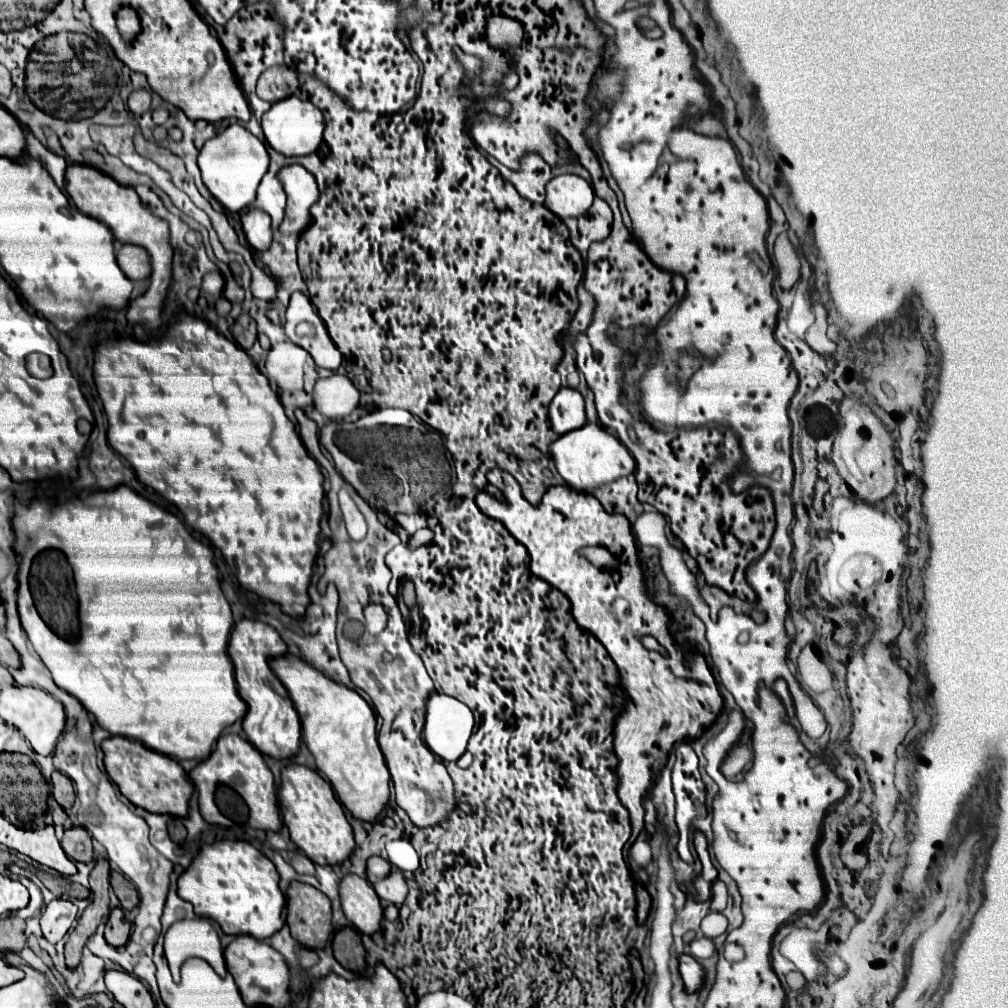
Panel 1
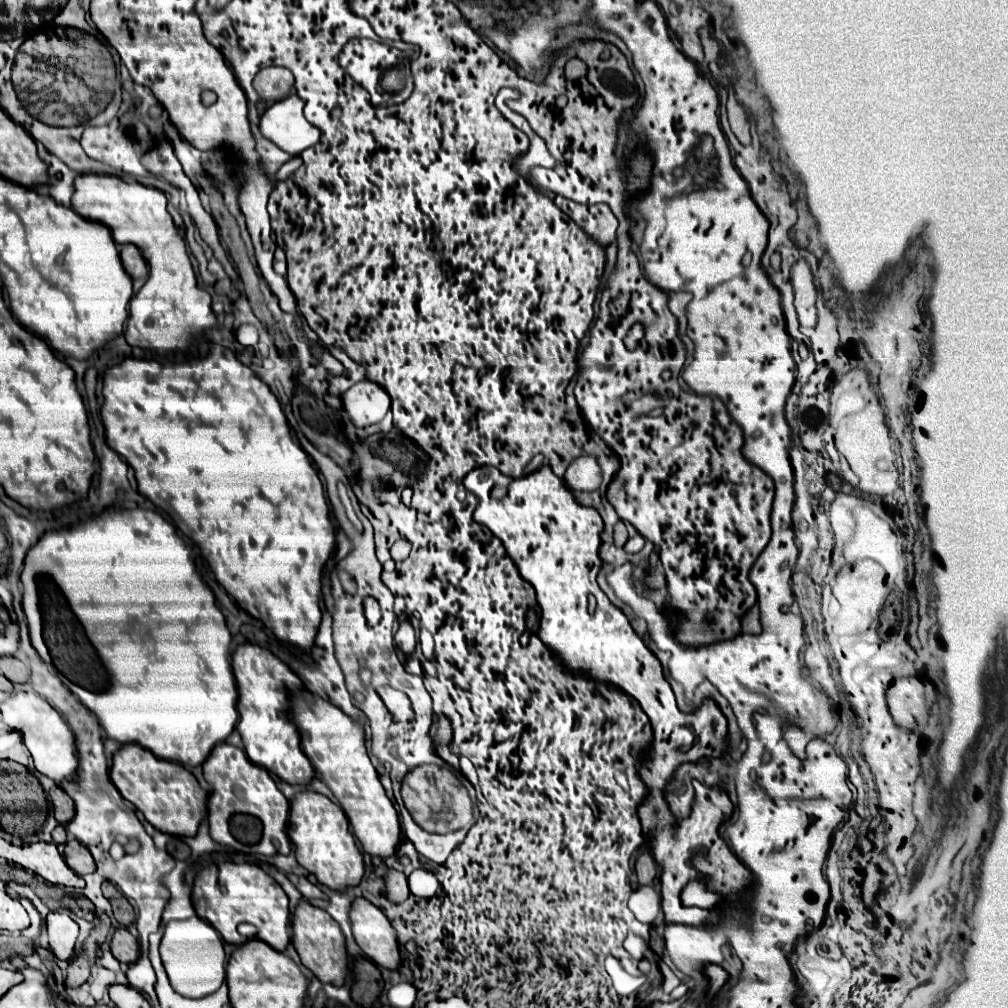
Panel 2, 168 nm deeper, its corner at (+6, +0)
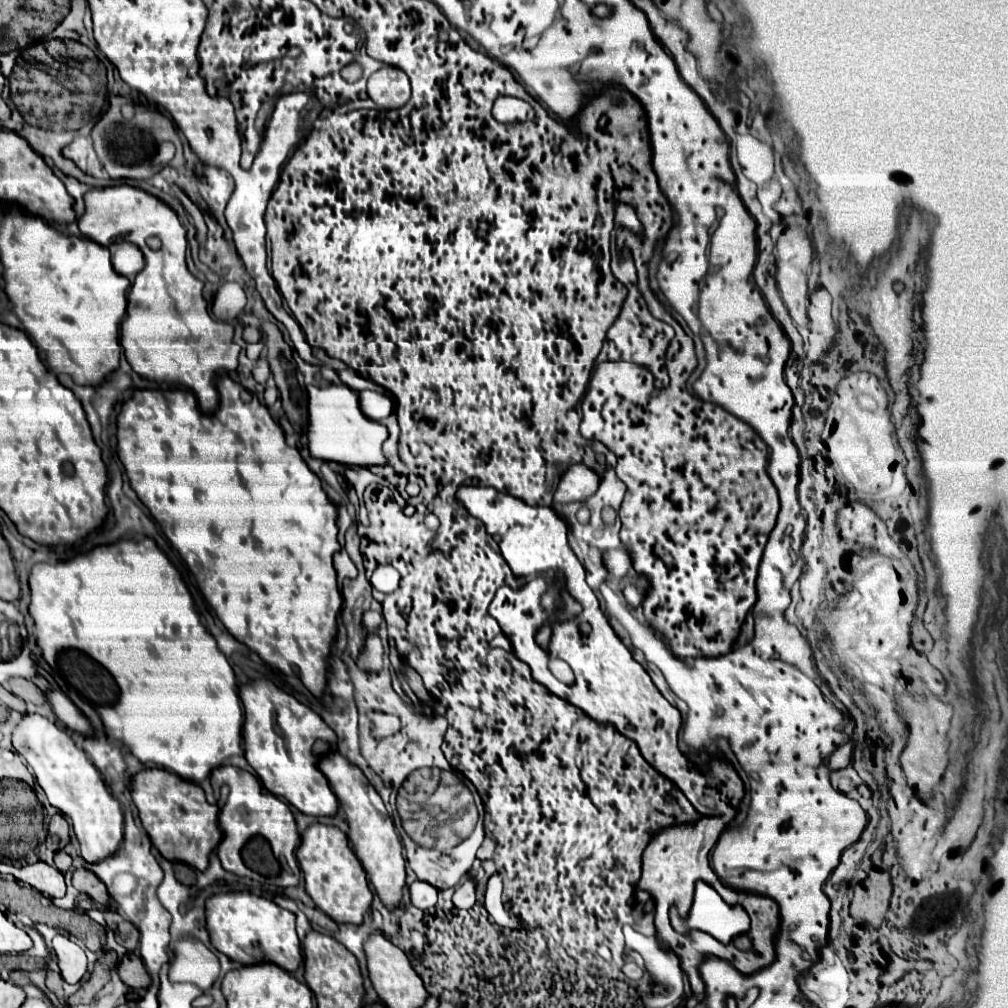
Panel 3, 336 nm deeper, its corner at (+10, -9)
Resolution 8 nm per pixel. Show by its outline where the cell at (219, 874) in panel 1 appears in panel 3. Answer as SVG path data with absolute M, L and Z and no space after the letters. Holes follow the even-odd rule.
M252 893L214 895L206 901L206 923L214 947L236 963L254 965L256 963L256 951L252 951L254 945L262 949L264 961L288 969L288 973L294 973L302 963L300 939L298 935L288 935L288 933L296 933L294 915L286 909L280 909L276 903L264 897ZM278 943L286 943L286 945L278 945Z

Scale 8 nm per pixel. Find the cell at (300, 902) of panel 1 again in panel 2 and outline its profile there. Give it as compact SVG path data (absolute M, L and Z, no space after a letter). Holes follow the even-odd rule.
M304 898L298 900L294 914L292 914L292 944L302 960L302 964L314 972L314 976L318 976L320 982L332 982L332 984L344 984L346 974L348 974L348 954L346 954L346 946L344 946L344 936L338 928L338 924L334 924L334 920L330 920L330 914L318 906L312 906L310 902L306 902Z

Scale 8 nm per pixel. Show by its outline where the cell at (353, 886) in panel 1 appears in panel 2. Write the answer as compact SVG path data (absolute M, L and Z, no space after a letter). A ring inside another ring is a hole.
M364 896L354 898L350 906L352 934L366 956L384 968L400 966L400 952L396 942L396 932L392 930L388 918Z

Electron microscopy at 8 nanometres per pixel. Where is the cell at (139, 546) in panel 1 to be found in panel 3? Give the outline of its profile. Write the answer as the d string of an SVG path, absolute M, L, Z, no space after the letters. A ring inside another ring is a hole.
M122 539L116 545L96 547L92 553L80 555L80 557L76 557L72 561L66 561L66 563L58 563L58 565L38 563L38 565L32 567L32 573L30 573L30 591L32 591L30 615L34 620L35 631L38 633L38 647L42 657L52 669L56 669L66 679L66 683L70 687L74 687L78 691L78 695L86 703L90 703L94 709L98 709L98 713L100 713L100 717L104 721L104 727L106 727L108 737L114 737L114 739L124 741L126 743L126 749L132 755L136 755L142 763L162 765L162 769L174 771L176 775L180 775L184 779L190 779L194 783L204 781L210 775L210 771L216 769L216 767L220 767L228 757L242 755L242 723L244 723L244 717L242 717L242 703L240 703L240 695L238 695L238 685L236 685L234 671L232 671L230 663L226 661L226 657L220 653L214 637L200 623L200 617L194 611L192 595L188 593L186 585L182 583L180 573L168 561L168 557L156 547L156 543L152 539L144 539L140 543Z

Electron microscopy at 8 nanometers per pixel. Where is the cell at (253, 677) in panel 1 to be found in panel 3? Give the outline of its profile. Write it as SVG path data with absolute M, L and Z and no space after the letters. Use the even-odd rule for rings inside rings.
M266 679L242 687L240 699L244 705L244 757L262 785L276 797L284 797L304 815L334 817L340 807L338 799L318 769L318 759L312 755L312 745L318 739L336 747L330 727L310 707L300 705L292 695Z

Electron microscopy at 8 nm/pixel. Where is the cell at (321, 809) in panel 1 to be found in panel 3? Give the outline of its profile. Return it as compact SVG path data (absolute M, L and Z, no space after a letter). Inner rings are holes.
M314 823L302 833L302 843L296 851L296 857L304 873L306 893L312 897L316 907L336 923L362 925L364 915L372 905L372 891L366 879L366 871L350 849L348 837L338 827Z

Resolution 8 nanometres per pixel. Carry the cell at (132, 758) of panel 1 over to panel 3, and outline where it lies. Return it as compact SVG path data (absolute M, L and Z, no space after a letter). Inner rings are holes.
M144 769L134 777L132 799L138 807L146 833L164 859L186 863L198 871L208 869L210 853L218 847L222 831L218 829L218 807L206 801L200 785L166 769Z

